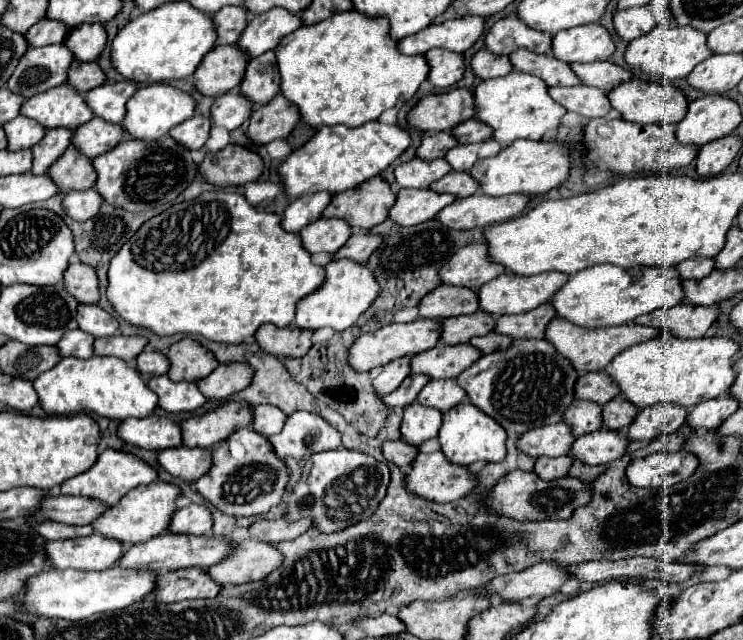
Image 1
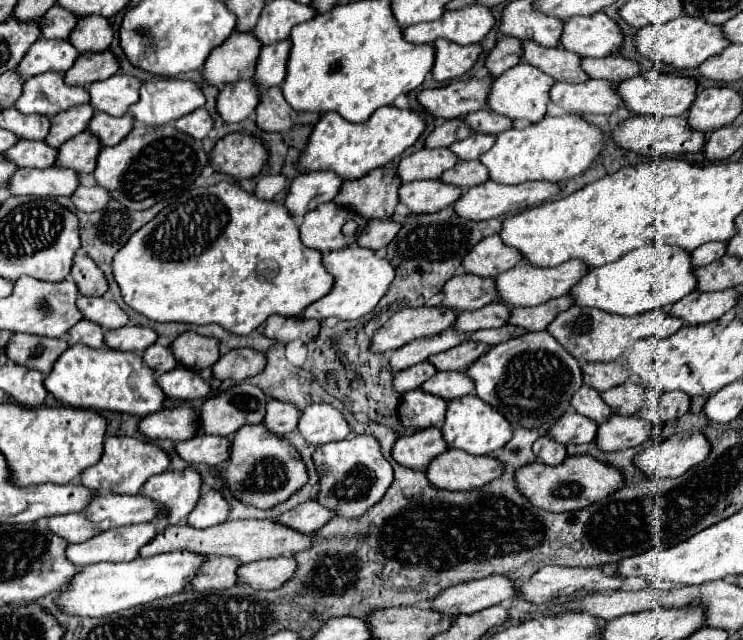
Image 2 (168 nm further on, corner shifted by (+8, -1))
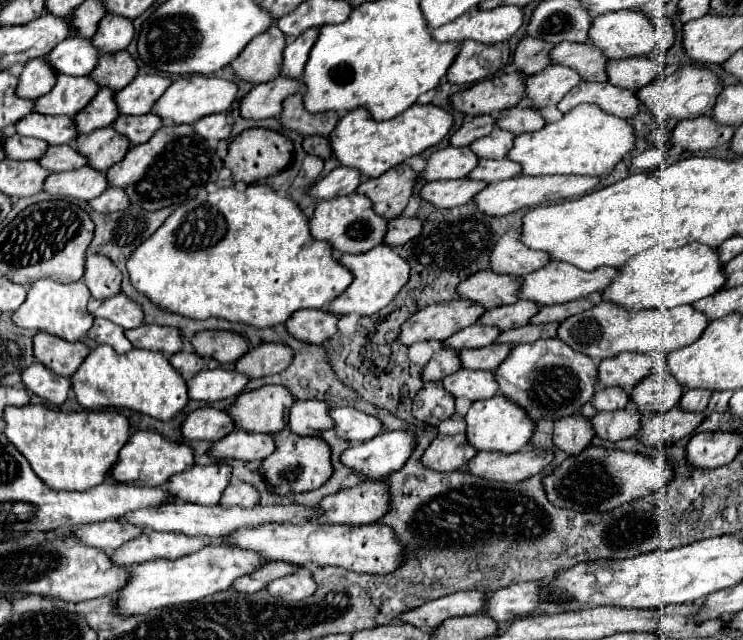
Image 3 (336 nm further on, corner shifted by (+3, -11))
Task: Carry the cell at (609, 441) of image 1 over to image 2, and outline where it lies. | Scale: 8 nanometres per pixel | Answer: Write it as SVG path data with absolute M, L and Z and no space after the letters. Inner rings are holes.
M612 416L596 430L594 444L602 452L618 452L646 442L654 426L636 416Z

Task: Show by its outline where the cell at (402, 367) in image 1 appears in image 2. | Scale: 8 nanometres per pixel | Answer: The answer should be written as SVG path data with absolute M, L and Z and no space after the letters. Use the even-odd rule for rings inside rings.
M448 328L442 334L408 342L406 346L402 346L402 348L388 354L390 370L394 374L400 372L400 370L406 370L406 368L410 368L410 366L414 366L418 362L428 360L428 356L432 356L432 354L438 354L438 352L444 352L444 350L450 350L450 348L458 346L466 338L468 338L468 334L462 334L462 332L454 330L454 328Z

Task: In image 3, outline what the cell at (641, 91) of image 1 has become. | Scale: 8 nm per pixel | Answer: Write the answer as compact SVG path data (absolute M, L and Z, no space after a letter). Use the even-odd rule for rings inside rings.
M683 64L671 76L657 76L647 86L637 92L643 106L653 114L655 121L663 124L667 119L685 120L685 118L699 118L709 116L717 94L721 92L723 84L717 74L701 64Z

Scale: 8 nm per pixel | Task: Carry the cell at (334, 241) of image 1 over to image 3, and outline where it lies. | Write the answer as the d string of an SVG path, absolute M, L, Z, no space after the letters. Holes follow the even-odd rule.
M355 192L349 196L321 200L315 208L313 218L311 218L311 232L315 238L327 240L339 252L361 254L361 252L367 252L383 242L387 224L389 224L389 220L385 216L379 216L373 212L371 200L367 196Z

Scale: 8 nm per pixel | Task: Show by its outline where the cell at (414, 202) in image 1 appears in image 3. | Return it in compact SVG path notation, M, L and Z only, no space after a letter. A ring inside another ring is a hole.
M459 178L459 180L445 180L445 182L429 182L423 186L421 196L437 208L453 208L471 202L487 184L481 180Z

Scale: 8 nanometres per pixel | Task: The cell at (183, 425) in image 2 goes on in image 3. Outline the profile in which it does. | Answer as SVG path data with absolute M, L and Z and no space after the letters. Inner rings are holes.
M209 406L189 412L181 426L181 434L185 436L185 440L209 440L209 442L217 442L223 436L231 434L233 430L235 424L231 420L231 414Z

